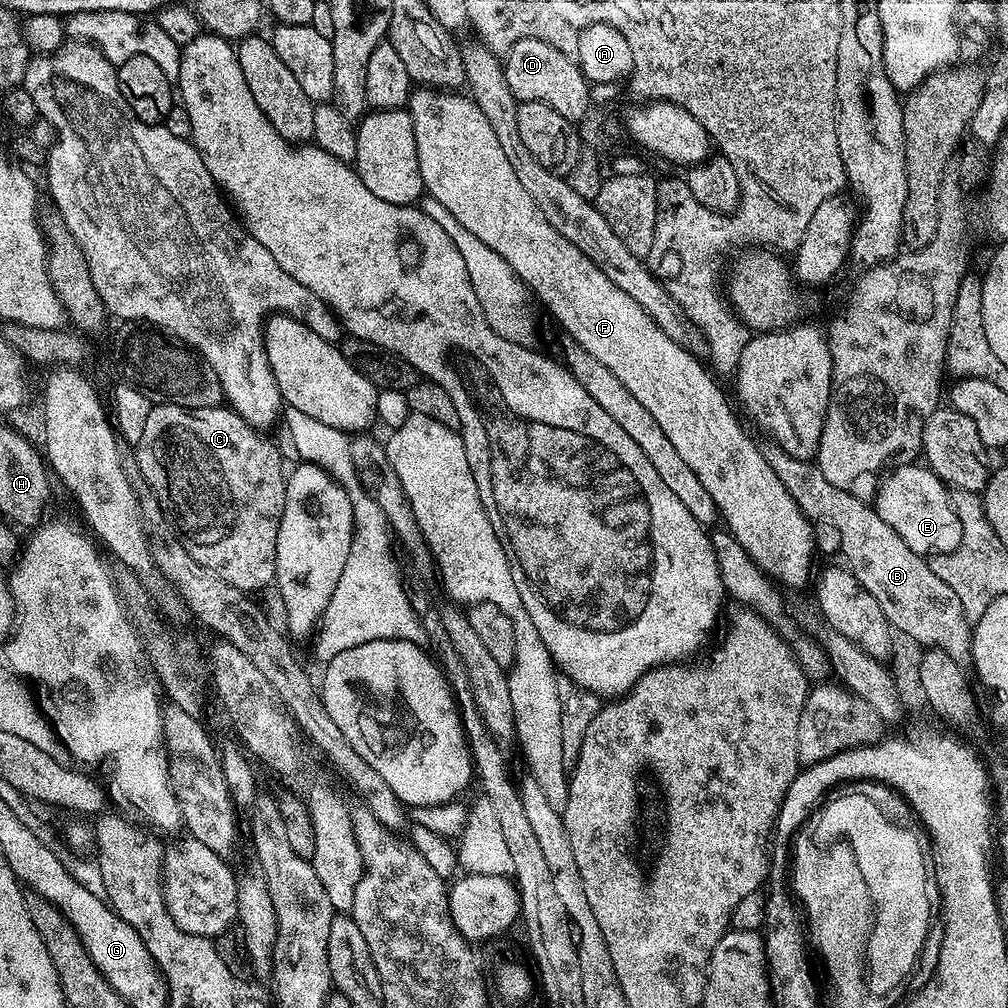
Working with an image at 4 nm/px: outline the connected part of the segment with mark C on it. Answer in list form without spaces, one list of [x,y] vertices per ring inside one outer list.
[[[157,404],[150,410],[146,417],[146,427],[142,438],[134,446],[136,464],[140,468],[139,479],[145,480],[153,494],[158,498],[164,513],[172,521],[177,536],[180,537],[182,546],[194,558],[194,562],[202,562],[206,570],[214,570],[214,574],[222,574],[230,586],[238,586],[238,590],[249,594],[256,594],[259,588],[271,585],[276,578],[276,547],[278,546],[278,526],[282,522],[282,514],[286,506],[286,467],[280,452],[267,440],[263,431],[257,430],[251,424],[247,424],[231,407],[219,408],[183,408],[177,404]]]

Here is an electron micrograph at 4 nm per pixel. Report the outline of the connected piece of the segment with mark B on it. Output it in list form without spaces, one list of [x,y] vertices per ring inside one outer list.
[[[774,454],[768,456],[774,474],[782,478],[782,486],[790,490],[790,498],[798,502],[800,509],[809,520],[830,522],[838,526],[842,533],[843,563],[848,571],[874,594],[882,614],[886,614],[888,623],[903,629],[916,638],[923,646],[935,646],[945,649],[955,660],[969,659],[972,650],[973,625],[969,623],[962,610],[962,602],[946,582],[930,570],[928,560],[914,554],[886,522],[876,513],[875,507],[867,500],[854,498],[846,490],[838,490],[834,482],[826,482],[826,474],[812,460],[799,460],[796,456]]]

